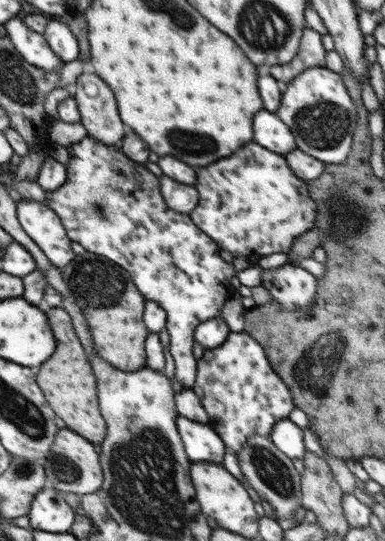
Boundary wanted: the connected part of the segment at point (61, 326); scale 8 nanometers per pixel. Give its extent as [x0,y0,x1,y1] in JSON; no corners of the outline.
[37,306,108,442]

